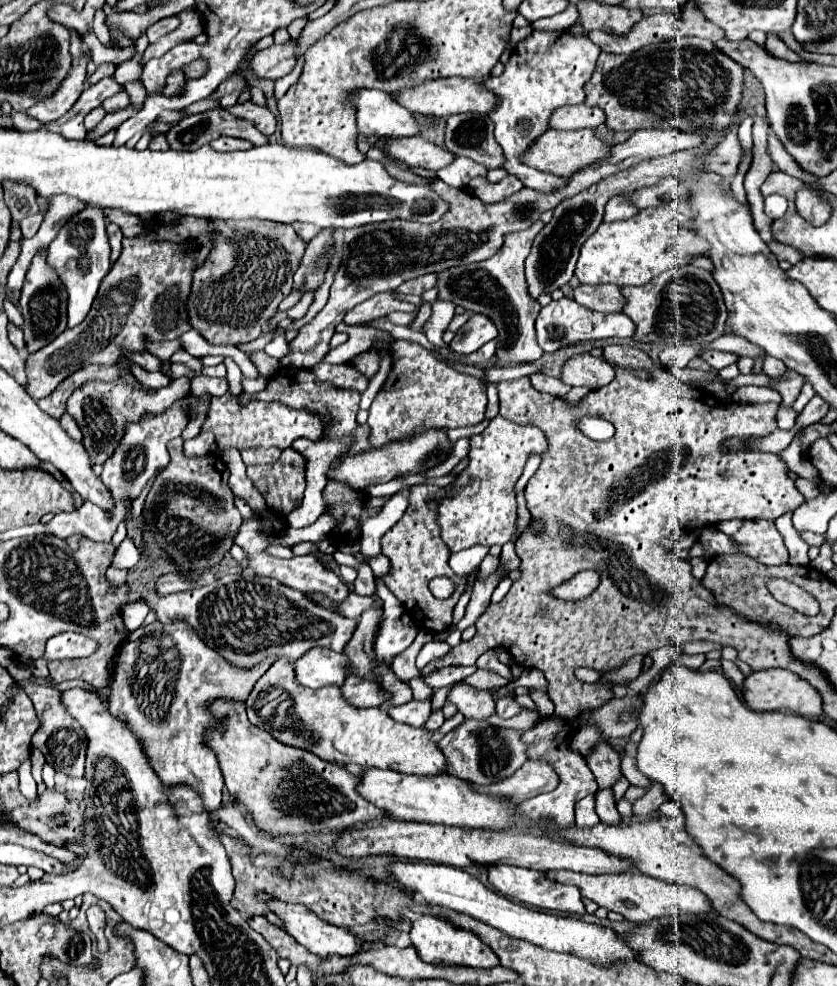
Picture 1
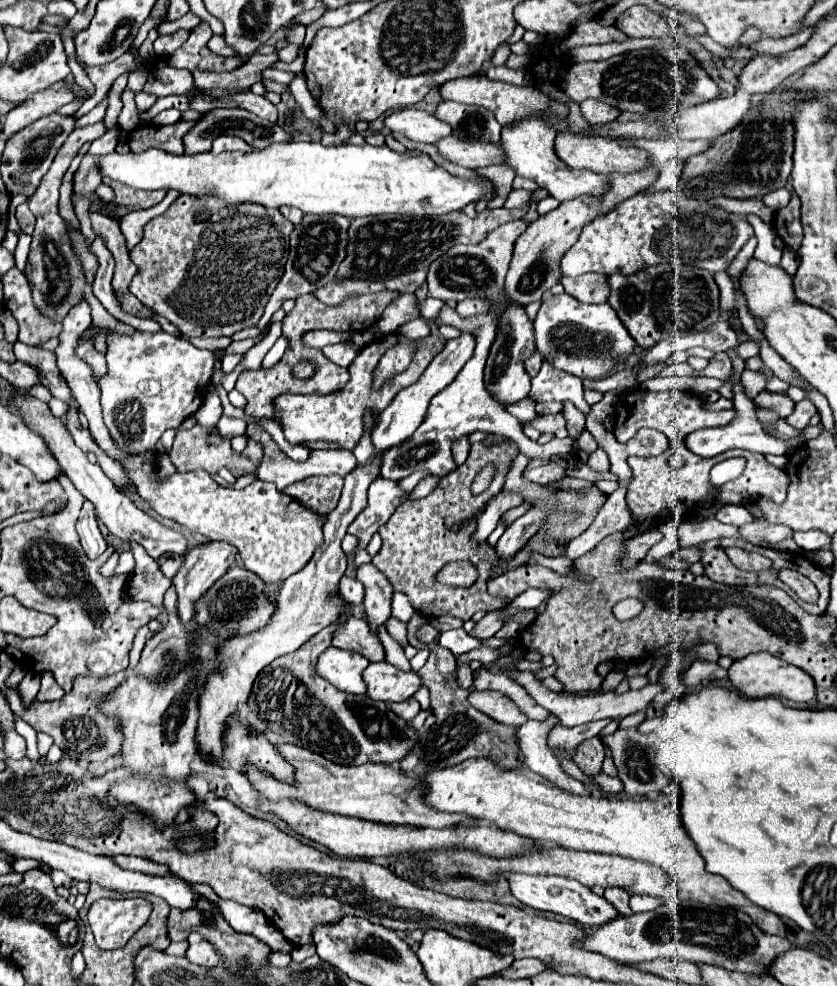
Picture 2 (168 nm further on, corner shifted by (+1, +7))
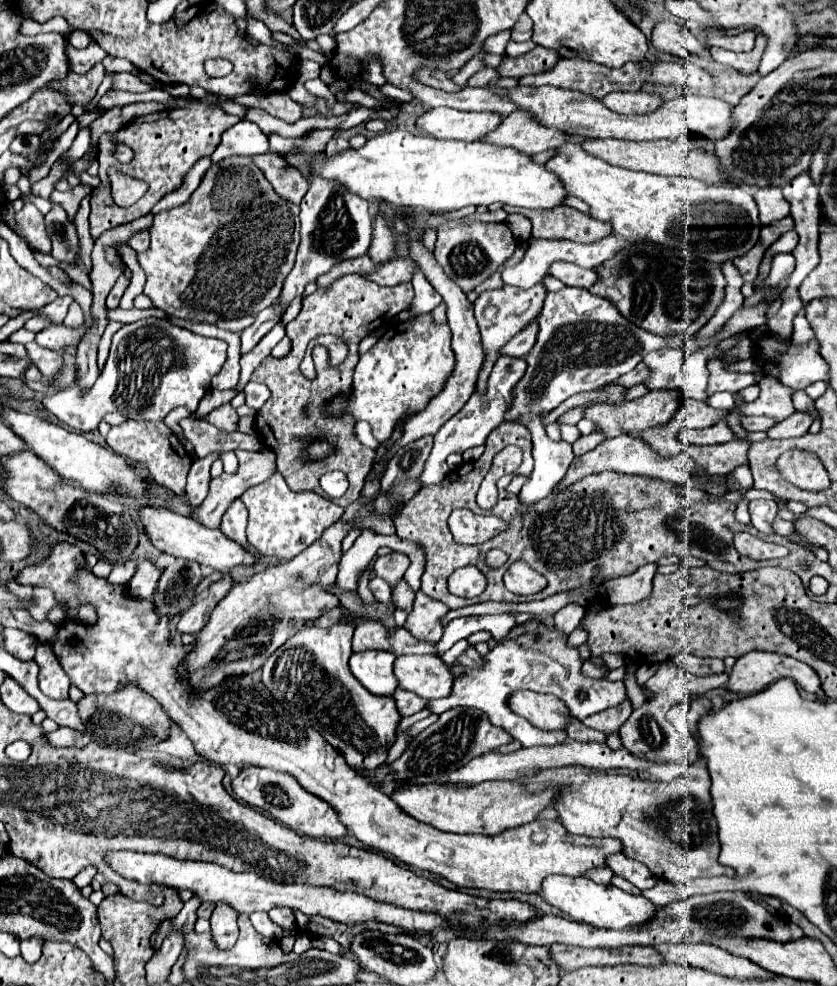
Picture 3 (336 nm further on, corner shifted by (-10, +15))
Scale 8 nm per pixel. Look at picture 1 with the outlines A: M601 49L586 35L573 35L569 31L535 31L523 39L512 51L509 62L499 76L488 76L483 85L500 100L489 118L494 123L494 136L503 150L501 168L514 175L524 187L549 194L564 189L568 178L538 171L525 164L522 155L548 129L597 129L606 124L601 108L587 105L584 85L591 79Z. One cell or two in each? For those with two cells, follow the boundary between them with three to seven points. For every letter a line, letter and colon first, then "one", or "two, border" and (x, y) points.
A: two, border (583, 102), (558, 107), (550, 115), (550, 127)

